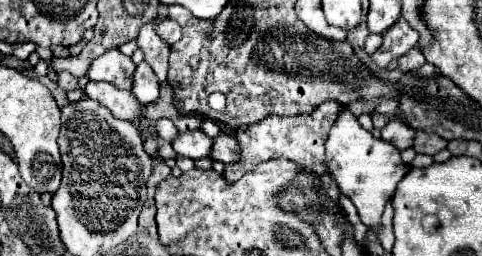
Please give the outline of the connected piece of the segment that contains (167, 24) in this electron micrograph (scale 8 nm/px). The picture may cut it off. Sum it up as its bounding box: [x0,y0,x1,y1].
[156,18,182,46]

